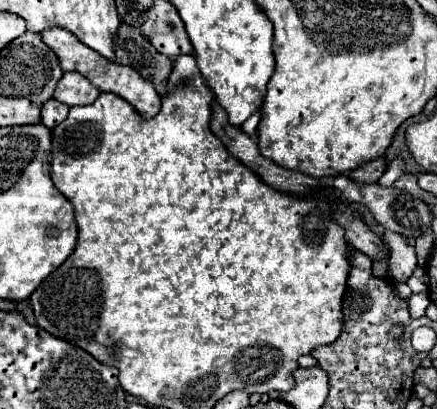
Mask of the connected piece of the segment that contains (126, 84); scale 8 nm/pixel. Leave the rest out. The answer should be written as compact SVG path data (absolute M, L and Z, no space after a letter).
M45 29L39 35L41 35L43 43L59 57L63 71L77 71L77 73L85 75L99 91L111 91L111 93L123 97L147 119L159 111L159 107L161 107L159 93L147 79L143 79L139 73L135 73L135 69L131 69L127 65L117 65L117 63L105 59L103 55L95 53L93 49L87 49L87 45L83 45L73 33L67 33L67 29Z

